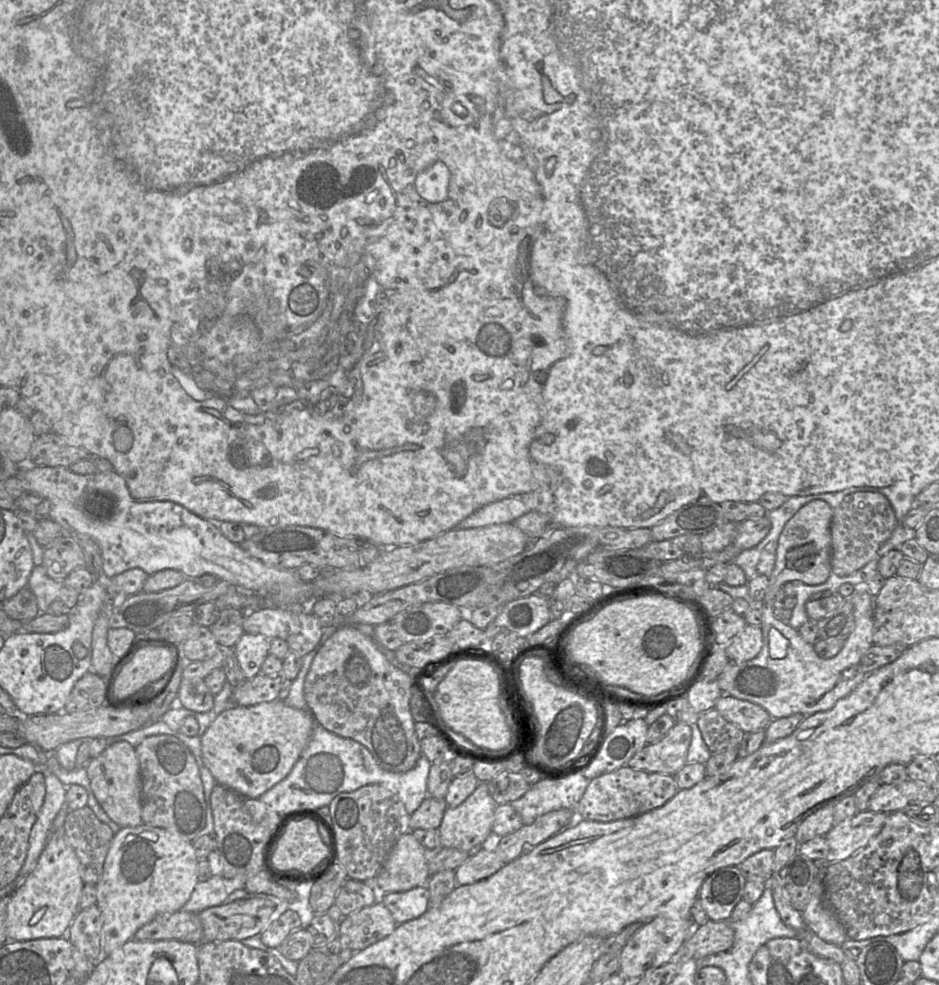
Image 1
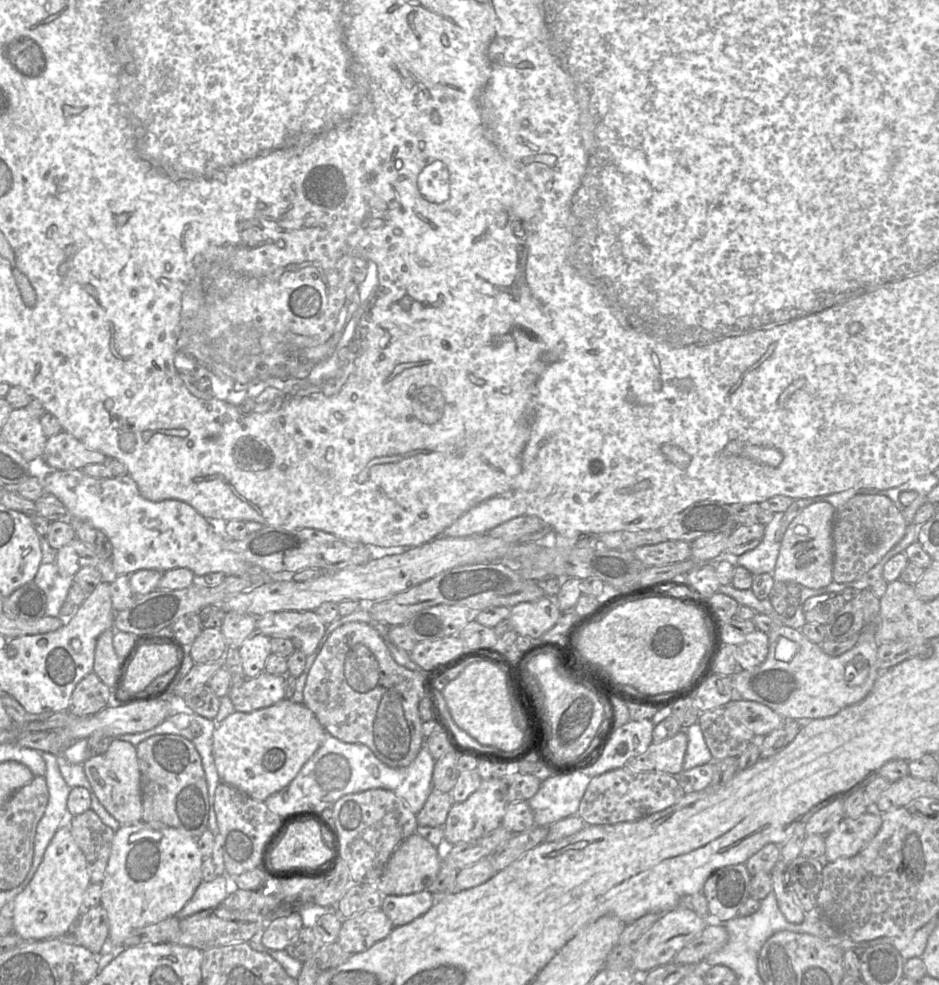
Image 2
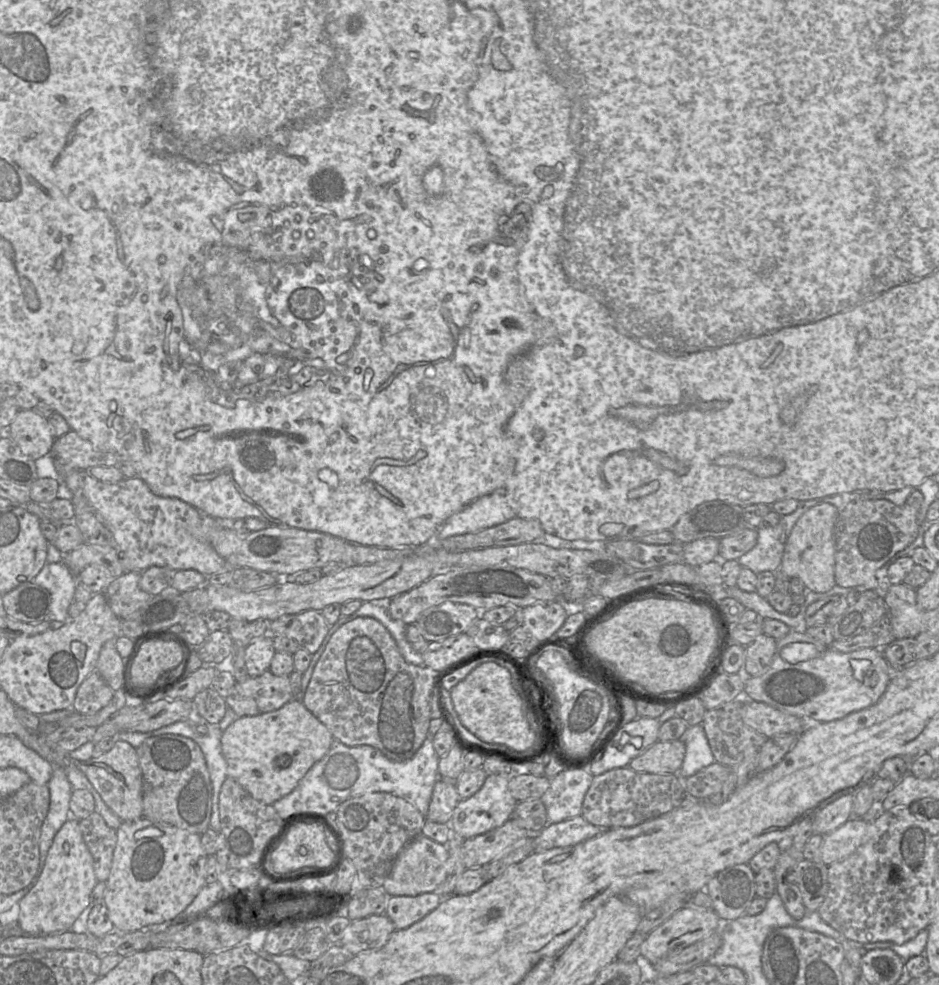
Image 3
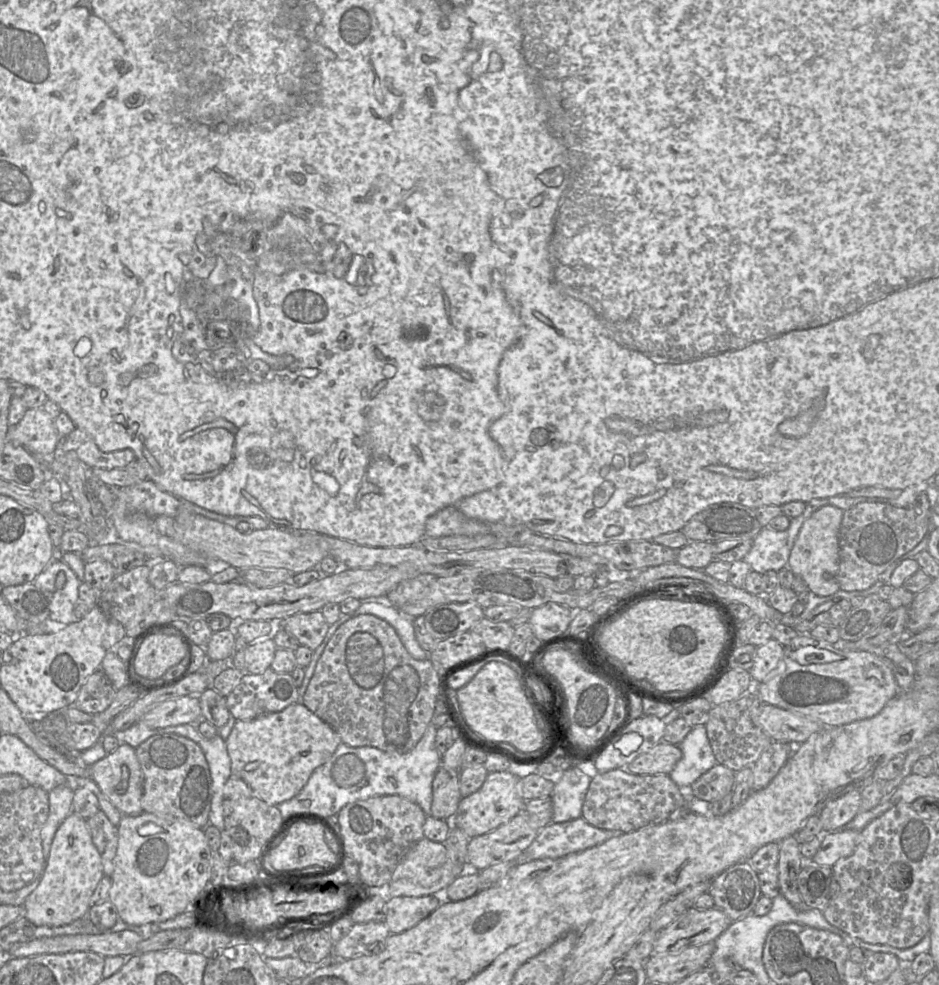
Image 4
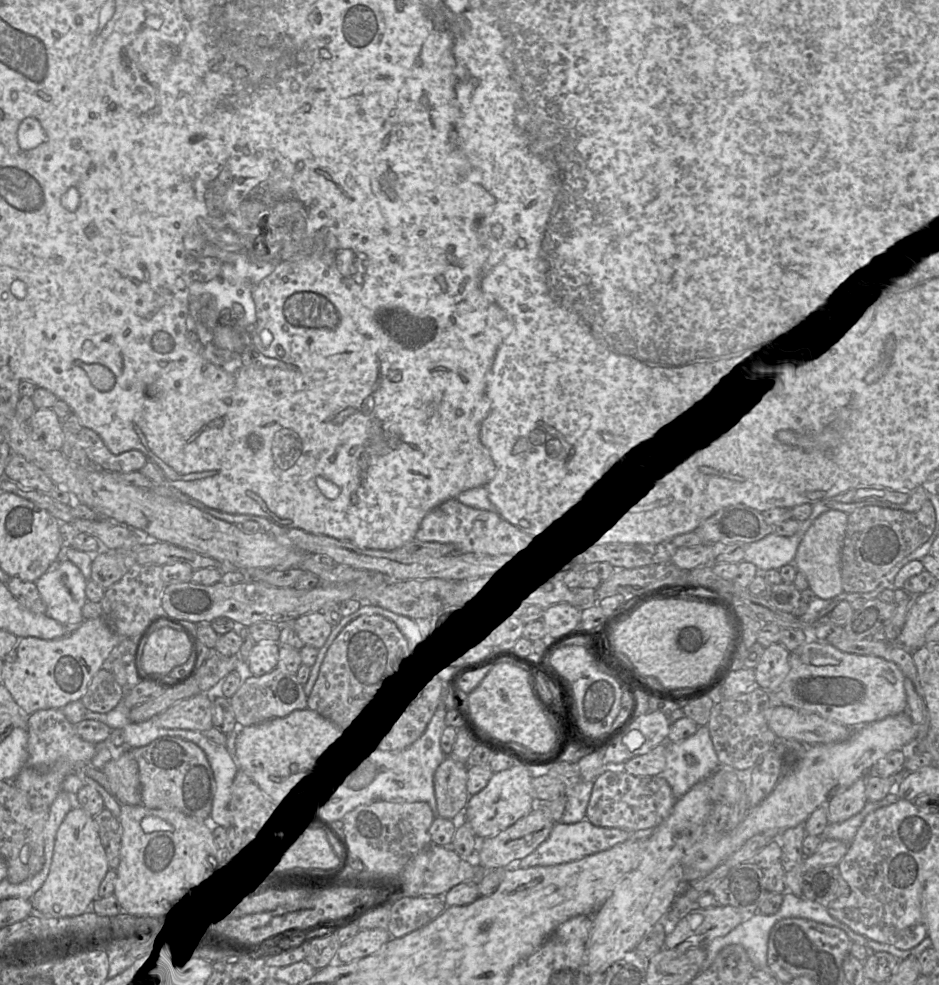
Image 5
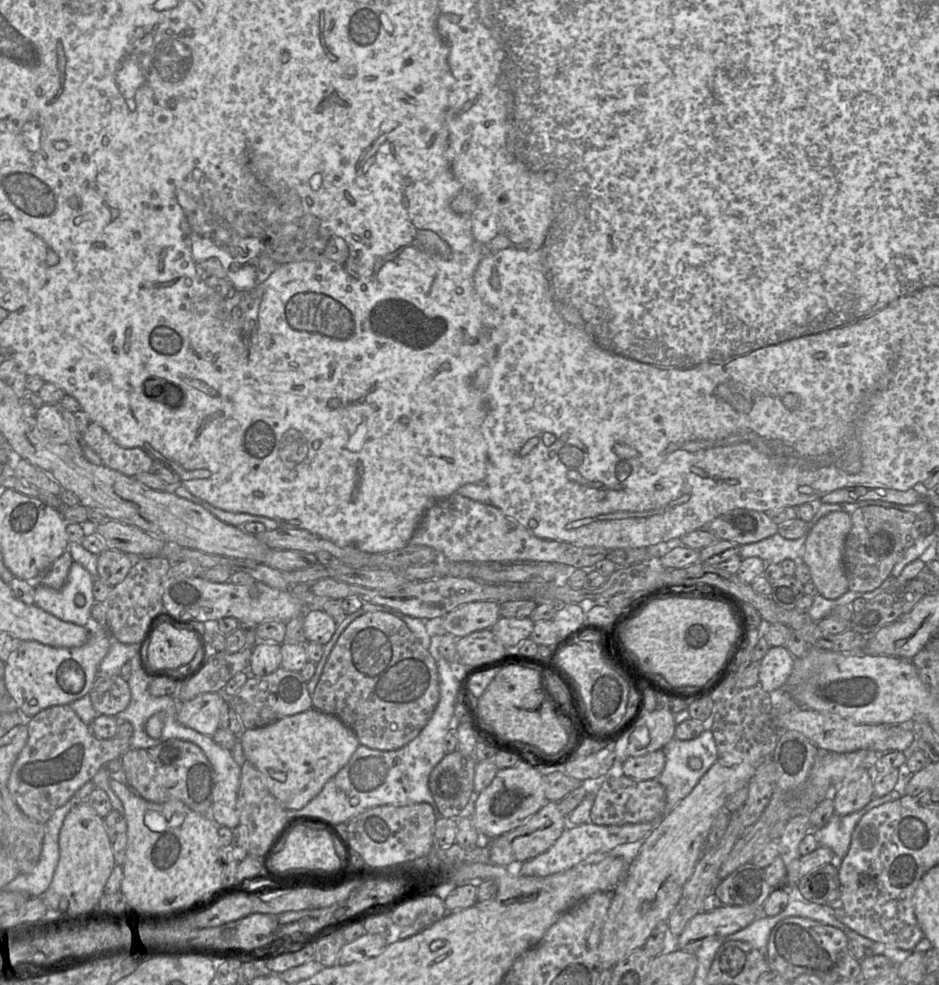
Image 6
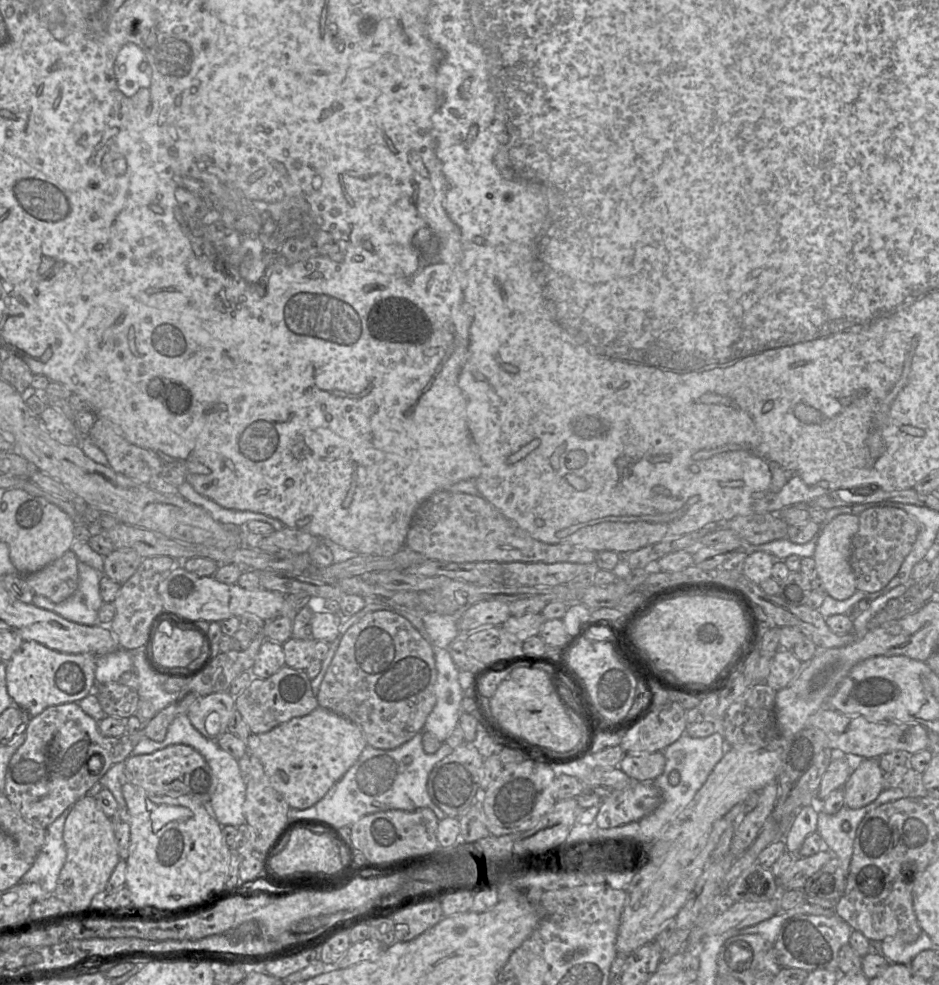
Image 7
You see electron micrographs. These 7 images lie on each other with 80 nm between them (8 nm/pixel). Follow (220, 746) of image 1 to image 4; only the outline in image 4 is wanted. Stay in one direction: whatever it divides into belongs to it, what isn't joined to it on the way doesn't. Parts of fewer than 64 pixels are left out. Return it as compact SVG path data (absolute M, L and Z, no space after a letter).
M301 701L279 712L268 713L251 720L236 720L225 740L231 759L232 774L246 782L267 804L275 805L291 799L306 785L313 771L324 764L342 743L339 734L311 712Z

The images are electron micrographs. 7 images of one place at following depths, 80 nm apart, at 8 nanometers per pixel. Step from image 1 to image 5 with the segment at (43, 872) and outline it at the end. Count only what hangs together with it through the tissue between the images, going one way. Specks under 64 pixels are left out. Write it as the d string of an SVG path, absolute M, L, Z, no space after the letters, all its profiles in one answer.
M79 806L73 807L57 830L48 877L30 900L33 911L46 917L64 918L91 910L101 882L109 871L94 816Z

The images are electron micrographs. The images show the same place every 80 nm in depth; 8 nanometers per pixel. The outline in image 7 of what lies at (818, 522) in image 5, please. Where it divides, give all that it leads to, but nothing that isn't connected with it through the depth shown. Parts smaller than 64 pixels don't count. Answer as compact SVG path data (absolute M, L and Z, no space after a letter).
M840 514L821 526L813 555L818 579L827 595L836 600L846 600L857 591L855 575L850 565L850 550L852 538L859 527L858 516Z

